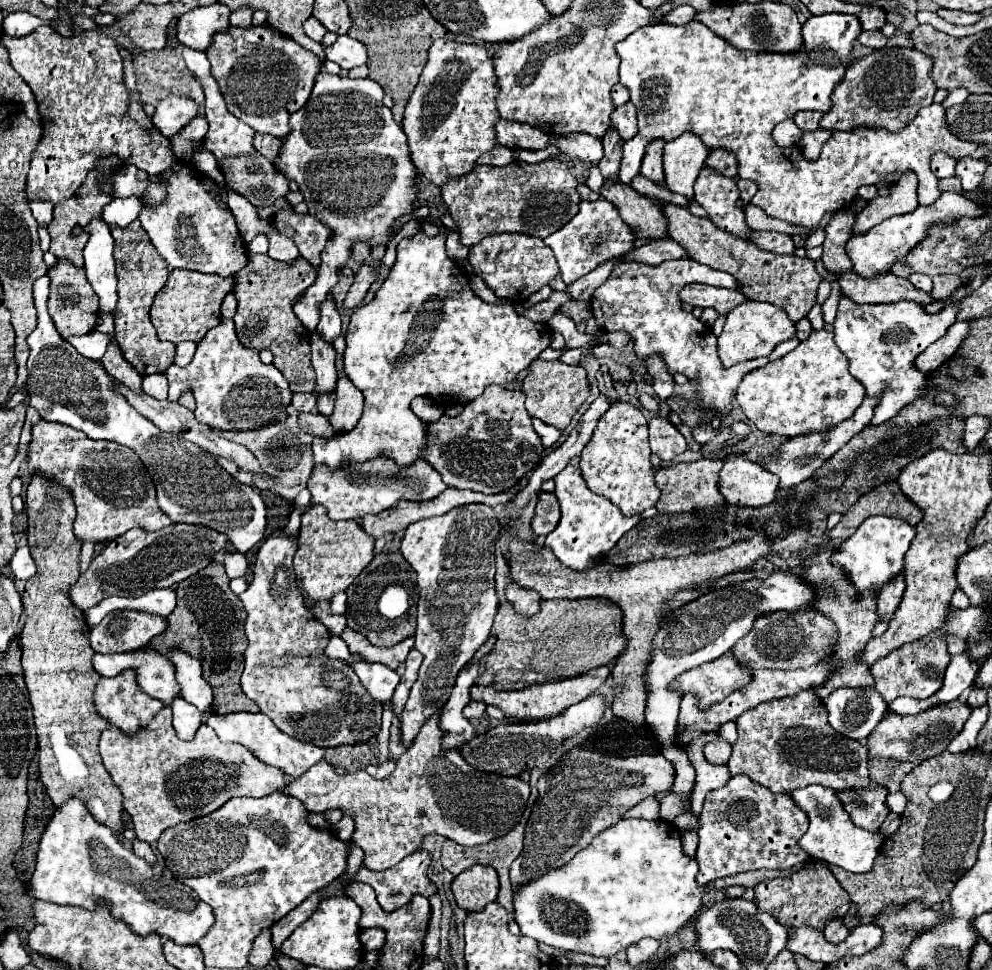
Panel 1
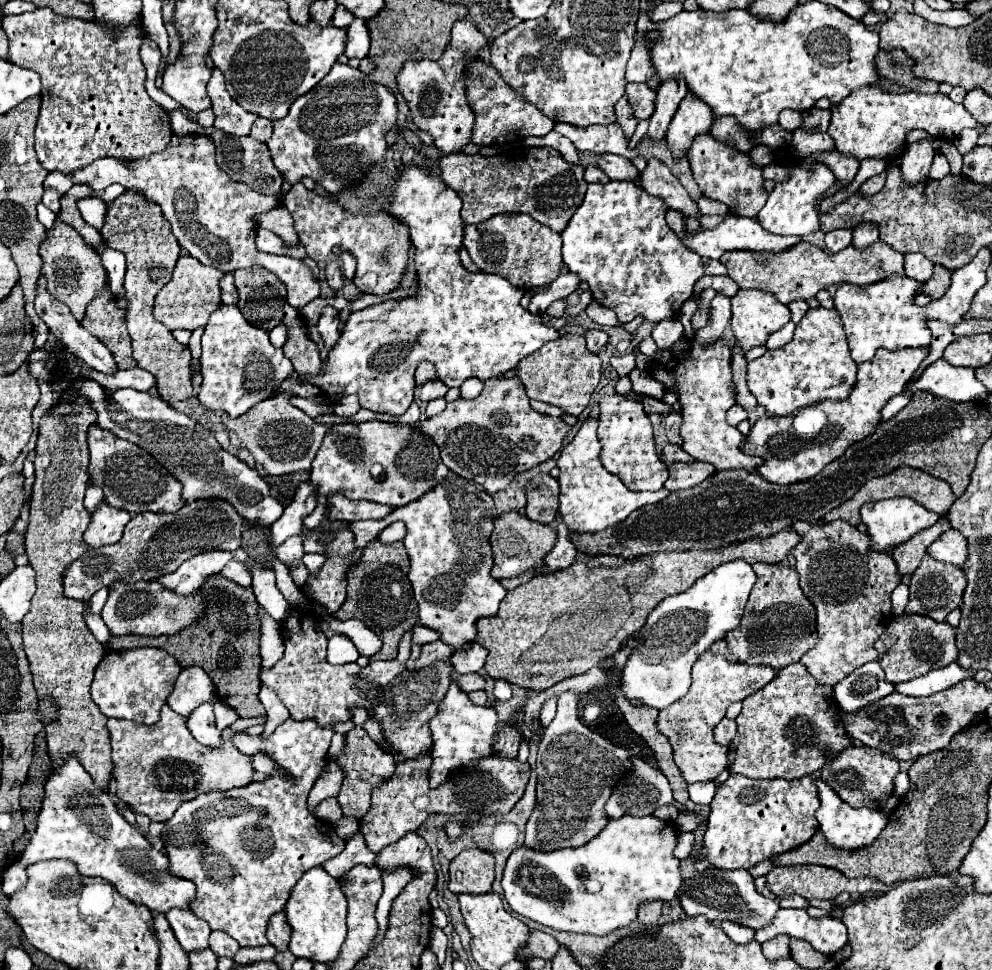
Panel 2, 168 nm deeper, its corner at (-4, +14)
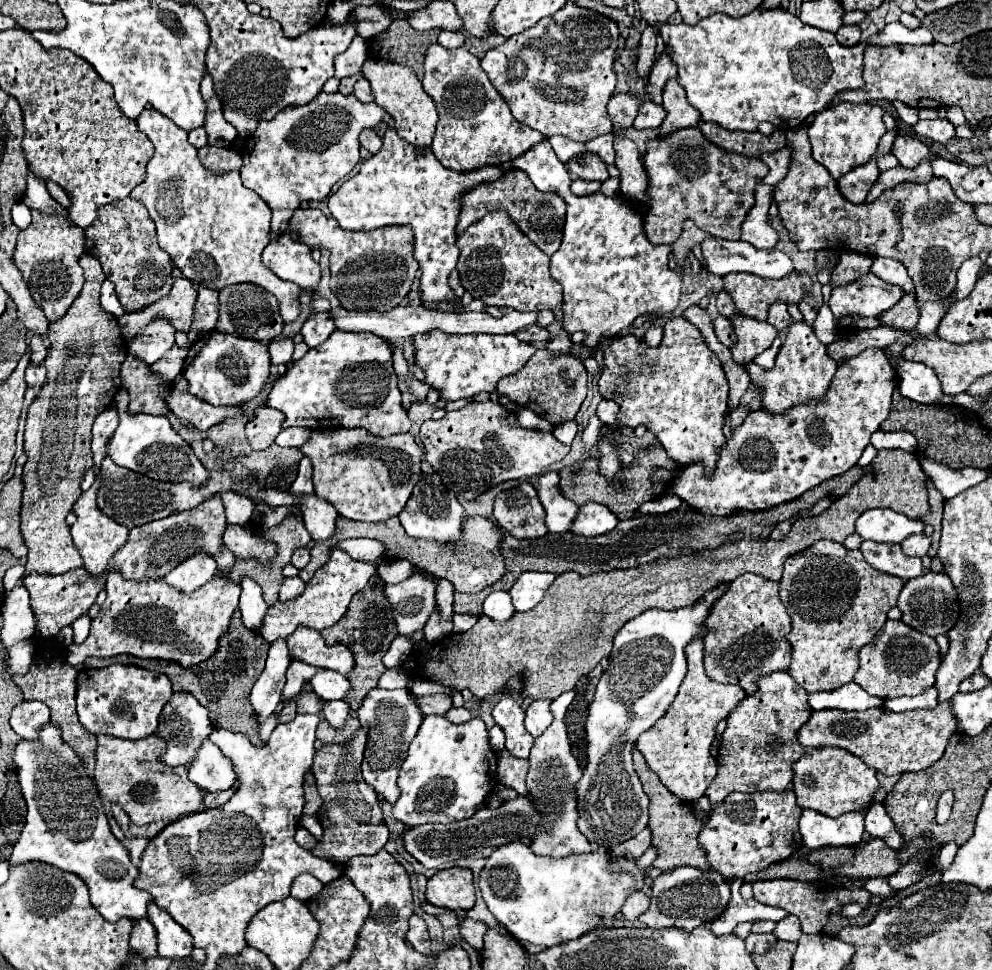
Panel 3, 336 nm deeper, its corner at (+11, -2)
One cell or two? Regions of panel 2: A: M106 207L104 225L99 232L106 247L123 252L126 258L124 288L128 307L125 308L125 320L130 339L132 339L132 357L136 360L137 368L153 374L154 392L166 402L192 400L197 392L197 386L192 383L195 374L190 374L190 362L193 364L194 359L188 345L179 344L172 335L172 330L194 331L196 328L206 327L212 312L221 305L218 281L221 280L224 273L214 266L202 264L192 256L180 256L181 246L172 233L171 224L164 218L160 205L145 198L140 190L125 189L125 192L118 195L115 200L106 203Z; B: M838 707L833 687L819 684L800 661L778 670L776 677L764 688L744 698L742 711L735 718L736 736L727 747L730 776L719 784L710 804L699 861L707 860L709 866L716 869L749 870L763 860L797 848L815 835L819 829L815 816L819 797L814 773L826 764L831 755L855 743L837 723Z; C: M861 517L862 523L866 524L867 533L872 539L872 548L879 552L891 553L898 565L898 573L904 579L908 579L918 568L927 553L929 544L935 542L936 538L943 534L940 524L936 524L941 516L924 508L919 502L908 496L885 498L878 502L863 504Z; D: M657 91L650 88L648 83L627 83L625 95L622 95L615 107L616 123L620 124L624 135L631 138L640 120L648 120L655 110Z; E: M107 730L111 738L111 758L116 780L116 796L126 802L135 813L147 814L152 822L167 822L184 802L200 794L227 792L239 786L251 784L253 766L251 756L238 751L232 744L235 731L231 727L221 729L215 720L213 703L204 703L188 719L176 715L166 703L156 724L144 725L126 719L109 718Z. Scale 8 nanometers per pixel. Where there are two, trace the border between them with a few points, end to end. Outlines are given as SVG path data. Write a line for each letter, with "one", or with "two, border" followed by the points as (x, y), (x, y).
A: two, border (180, 256), (175, 263), (171, 278), (157, 292), (151, 307), (151, 314), (171, 331)
B: two, border (730, 774), (740, 773), (752, 778), (783, 779), (795, 779), (802, 775), (813, 775)
C: two, border (935, 524), (920, 529), (894, 547), (891, 552)
D: two, border (625, 95), (628, 98), (634, 115), (639, 120)
E: two, border (187, 719), (185, 724), (191, 735), (207, 747), (222, 745), (223, 729)

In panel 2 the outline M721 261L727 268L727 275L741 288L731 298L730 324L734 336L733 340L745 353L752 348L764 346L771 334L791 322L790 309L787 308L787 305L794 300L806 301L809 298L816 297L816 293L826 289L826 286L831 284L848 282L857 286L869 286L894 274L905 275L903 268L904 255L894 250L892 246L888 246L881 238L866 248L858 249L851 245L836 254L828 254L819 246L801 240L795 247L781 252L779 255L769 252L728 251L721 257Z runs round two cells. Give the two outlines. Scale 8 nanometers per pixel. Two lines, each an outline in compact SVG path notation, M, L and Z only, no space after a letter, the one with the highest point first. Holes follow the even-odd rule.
M881 238L870 246L858 249L849 246L836 254L828 254L819 246L801 240L795 247L776 255L769 252L728 251L721 257L727 275L741 289L757 289L770 292L784 305L794 300L809 300L831 284L848 282L857 286L869 286L888 276L904 273L904 255L888 246Z
M740 289L731 298L731 332L733 340L738 343L743 352L764 346L771 334L783 328L790 321L791 314L787 305L776 300L773 294L757 289Z

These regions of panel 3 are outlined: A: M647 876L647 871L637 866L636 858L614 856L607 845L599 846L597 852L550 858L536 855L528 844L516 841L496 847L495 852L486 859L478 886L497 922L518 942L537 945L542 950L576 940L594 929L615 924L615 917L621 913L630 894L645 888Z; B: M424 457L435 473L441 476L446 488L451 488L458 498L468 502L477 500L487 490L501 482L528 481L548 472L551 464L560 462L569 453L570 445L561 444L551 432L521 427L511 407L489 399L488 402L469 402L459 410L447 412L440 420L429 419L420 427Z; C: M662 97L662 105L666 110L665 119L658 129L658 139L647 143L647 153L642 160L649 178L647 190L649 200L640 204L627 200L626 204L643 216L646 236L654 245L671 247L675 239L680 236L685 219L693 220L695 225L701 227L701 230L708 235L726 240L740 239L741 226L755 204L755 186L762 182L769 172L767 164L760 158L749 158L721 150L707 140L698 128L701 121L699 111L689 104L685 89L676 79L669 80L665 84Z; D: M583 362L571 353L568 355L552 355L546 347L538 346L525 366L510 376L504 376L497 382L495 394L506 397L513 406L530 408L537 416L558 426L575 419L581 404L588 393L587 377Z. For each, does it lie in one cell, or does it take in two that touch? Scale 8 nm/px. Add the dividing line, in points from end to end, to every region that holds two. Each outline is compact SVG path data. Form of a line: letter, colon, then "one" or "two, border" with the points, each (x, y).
A: one
B: one
C: two, border (697, 127), (679, 129), (658, 139)
D: one

